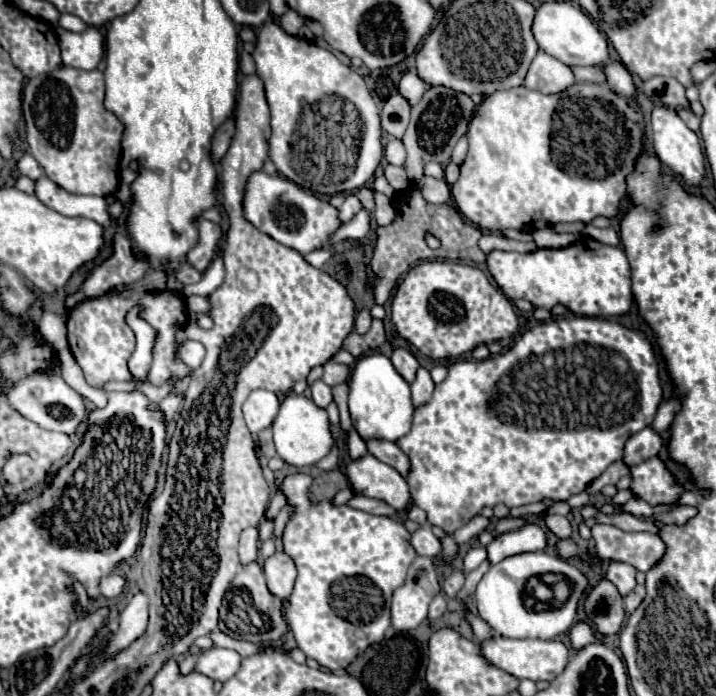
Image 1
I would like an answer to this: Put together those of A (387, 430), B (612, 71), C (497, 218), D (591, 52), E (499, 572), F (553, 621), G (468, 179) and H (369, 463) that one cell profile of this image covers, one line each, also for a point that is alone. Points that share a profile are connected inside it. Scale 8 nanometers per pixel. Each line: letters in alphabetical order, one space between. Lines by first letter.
A
B
C G
D
E F
H

